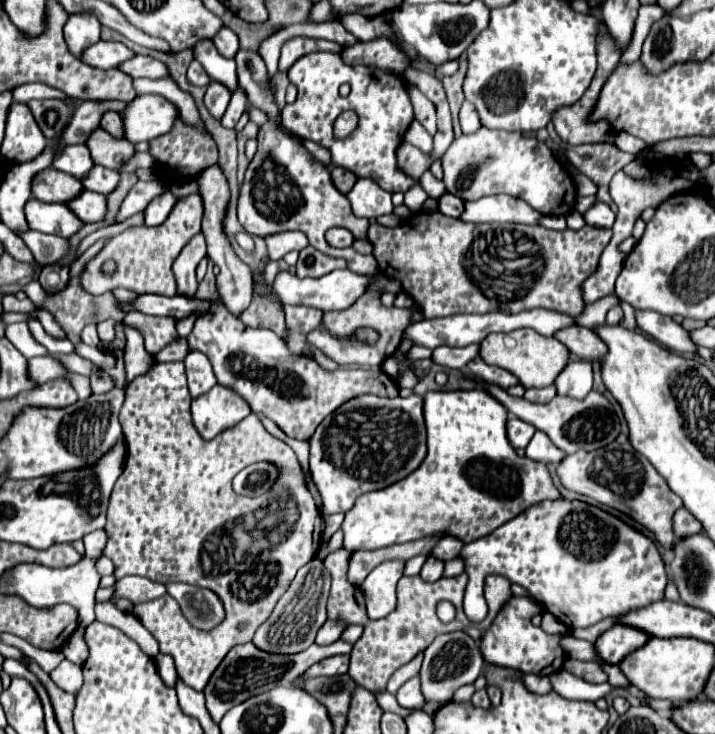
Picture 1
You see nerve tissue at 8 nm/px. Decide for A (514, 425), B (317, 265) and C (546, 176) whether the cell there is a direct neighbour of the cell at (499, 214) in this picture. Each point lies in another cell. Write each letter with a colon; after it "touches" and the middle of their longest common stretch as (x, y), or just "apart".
A: apart
B: apart
C: touches (508, 195)

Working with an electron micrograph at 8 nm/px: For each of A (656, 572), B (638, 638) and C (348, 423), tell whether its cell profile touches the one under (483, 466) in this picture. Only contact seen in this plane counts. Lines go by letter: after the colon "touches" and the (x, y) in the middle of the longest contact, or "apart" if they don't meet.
A: touches (515, 517)
B: apart
C: touches (411, 471)

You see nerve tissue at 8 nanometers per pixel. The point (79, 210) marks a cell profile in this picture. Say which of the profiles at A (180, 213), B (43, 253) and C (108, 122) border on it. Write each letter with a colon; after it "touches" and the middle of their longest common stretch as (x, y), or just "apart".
A: apart
B: apart
C: apart

